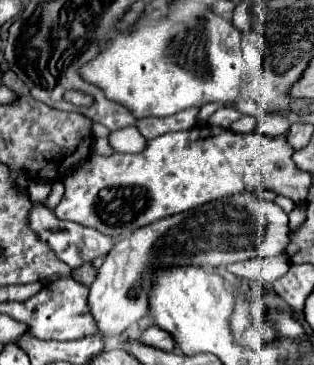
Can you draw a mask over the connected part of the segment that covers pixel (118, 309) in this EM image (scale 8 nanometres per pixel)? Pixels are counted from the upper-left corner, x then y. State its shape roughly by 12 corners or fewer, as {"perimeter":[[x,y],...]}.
{"perimeter":[[251,192],[119,240],[87,304],[103,338],[147,314],[159,264],[211,268],[287,248]]}

